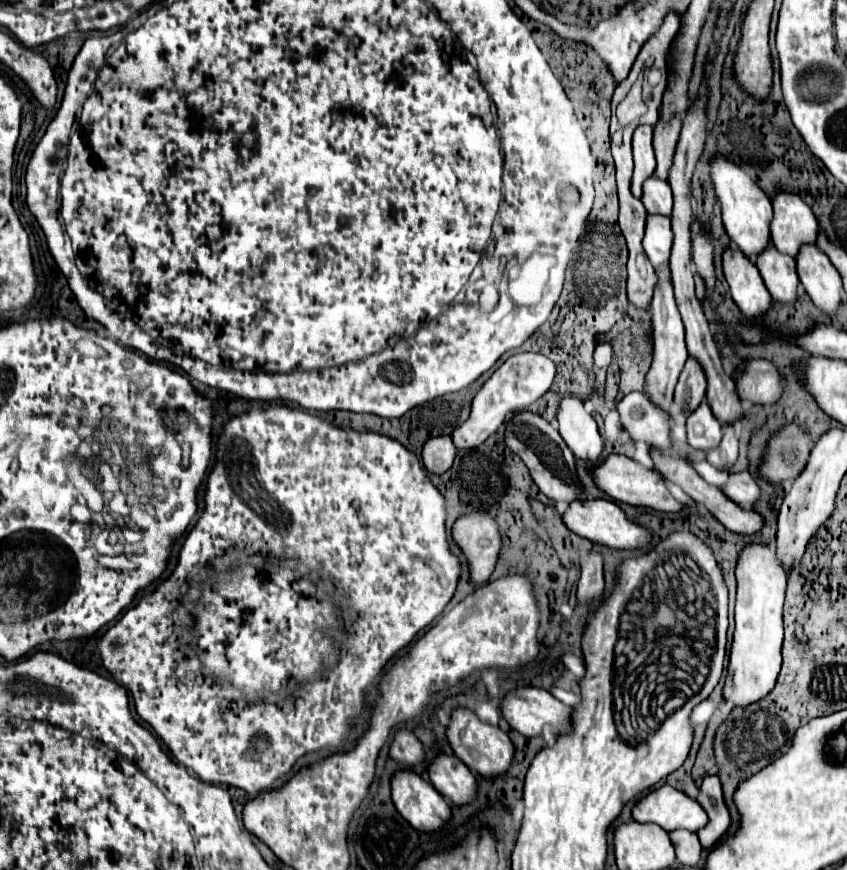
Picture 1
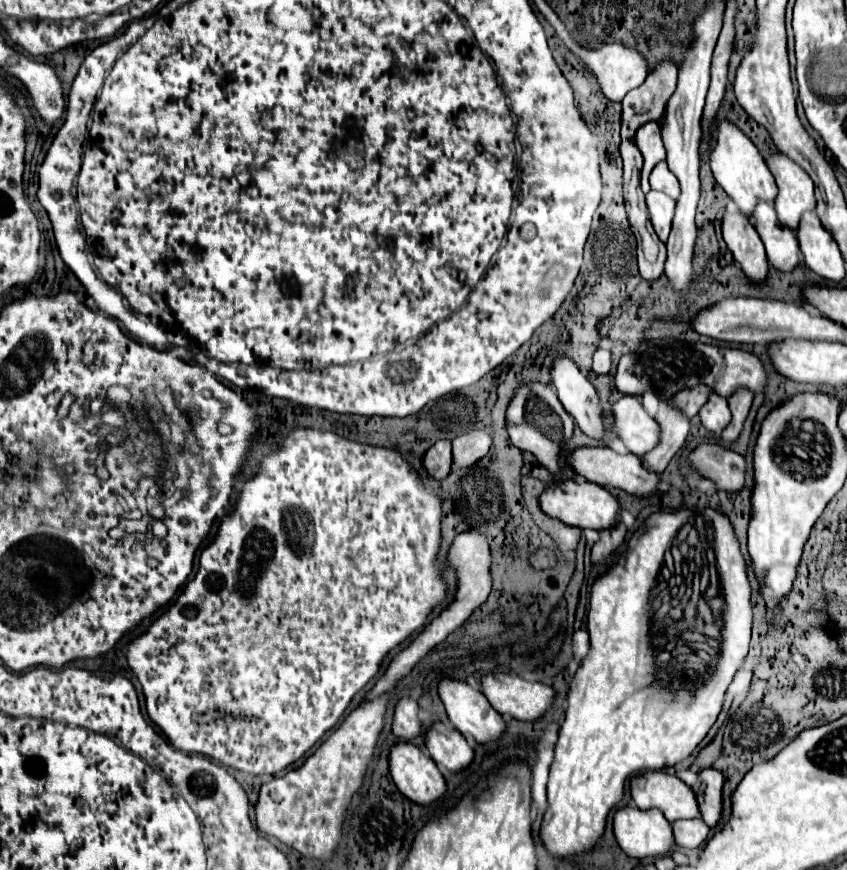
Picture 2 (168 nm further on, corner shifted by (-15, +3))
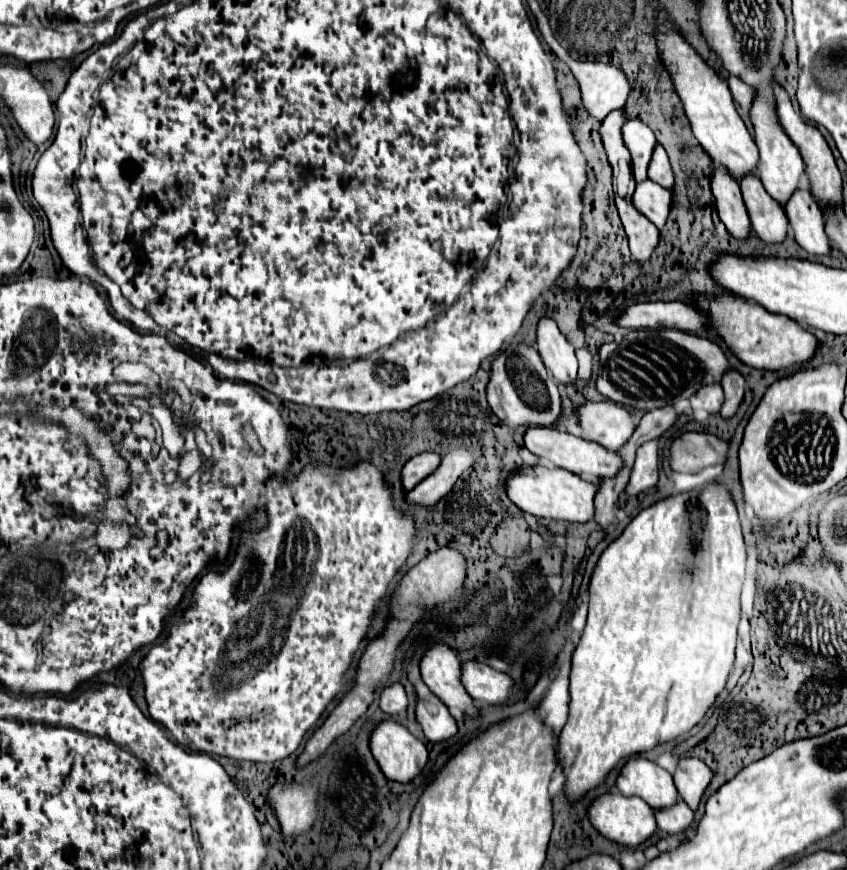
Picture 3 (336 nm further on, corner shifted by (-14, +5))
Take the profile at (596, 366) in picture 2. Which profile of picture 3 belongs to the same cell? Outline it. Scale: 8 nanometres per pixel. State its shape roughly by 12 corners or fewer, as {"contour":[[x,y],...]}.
{"contour":[[587,347],[577,349],[579,379],[593,373],[593,355]]}

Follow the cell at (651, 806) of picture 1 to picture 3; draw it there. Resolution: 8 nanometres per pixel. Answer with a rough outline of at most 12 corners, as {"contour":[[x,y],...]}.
{"contour":[[643,757],[623,765],[617,787],[653,809],[679,803],[671,773]]}

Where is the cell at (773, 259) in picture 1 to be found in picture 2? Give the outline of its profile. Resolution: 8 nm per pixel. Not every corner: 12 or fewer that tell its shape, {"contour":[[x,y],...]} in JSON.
{"contour":[[760,201],[752,223],[770,265],[792,271],[800,261],[796,233]]}

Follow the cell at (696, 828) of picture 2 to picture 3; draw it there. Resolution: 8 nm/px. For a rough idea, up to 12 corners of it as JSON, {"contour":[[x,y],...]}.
{"contour":[[687,803],[655,811],[657,825],[667,835],[689,831],[695,821]]}

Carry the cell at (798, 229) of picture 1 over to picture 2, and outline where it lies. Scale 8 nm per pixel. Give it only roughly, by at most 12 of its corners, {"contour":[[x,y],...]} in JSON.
{"contour":[[780,151],[766,165],[778,185],[778,221],[796,229],[816,211],[814,183]]}

